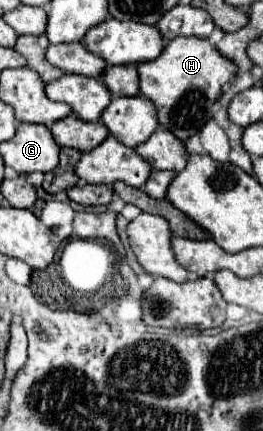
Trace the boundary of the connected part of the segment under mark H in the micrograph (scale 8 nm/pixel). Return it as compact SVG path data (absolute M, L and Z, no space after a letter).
M180 36L166 44L164 52L152 60L138 64L140 94L156 104L160 126L168 128L180 140L188 140L198 134L202 126L212 118L212 104L220 98L222 86L230 82L238 72L238 66L218 52L208 38Z

